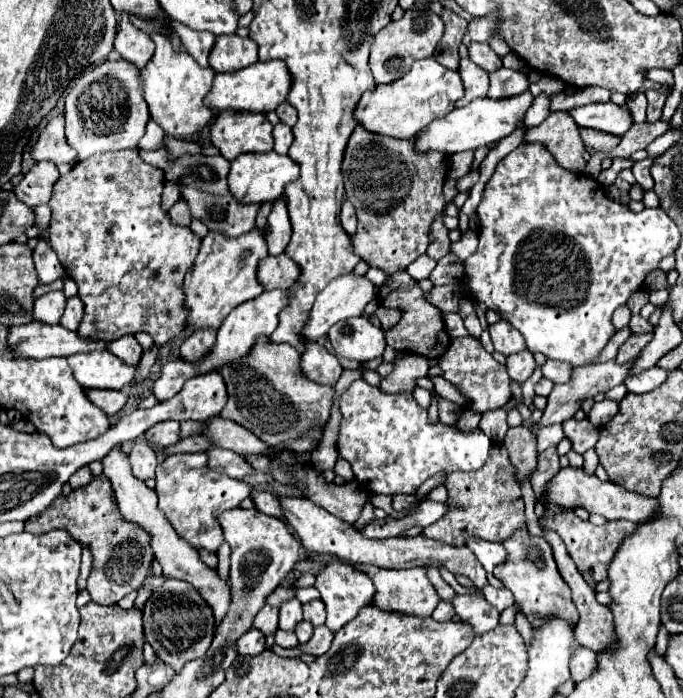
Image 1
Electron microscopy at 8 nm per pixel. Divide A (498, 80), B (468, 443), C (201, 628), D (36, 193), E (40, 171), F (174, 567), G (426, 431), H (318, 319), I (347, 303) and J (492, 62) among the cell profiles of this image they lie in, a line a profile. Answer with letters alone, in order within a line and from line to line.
A
B G
C
D E
F
H I
J

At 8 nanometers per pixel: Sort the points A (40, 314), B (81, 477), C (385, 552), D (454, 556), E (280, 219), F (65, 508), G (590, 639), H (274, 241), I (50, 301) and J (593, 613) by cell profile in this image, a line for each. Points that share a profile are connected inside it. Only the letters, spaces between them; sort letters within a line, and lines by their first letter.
A I
B
C D
E H
F
G J

